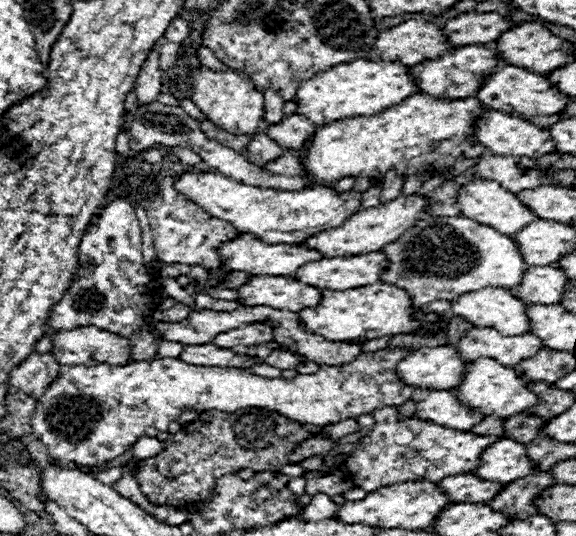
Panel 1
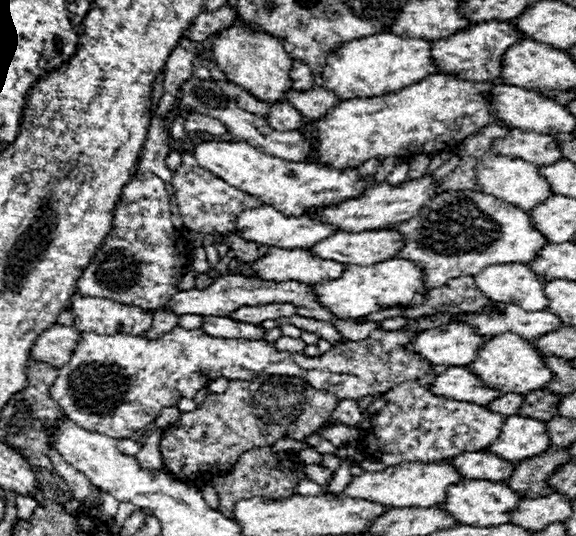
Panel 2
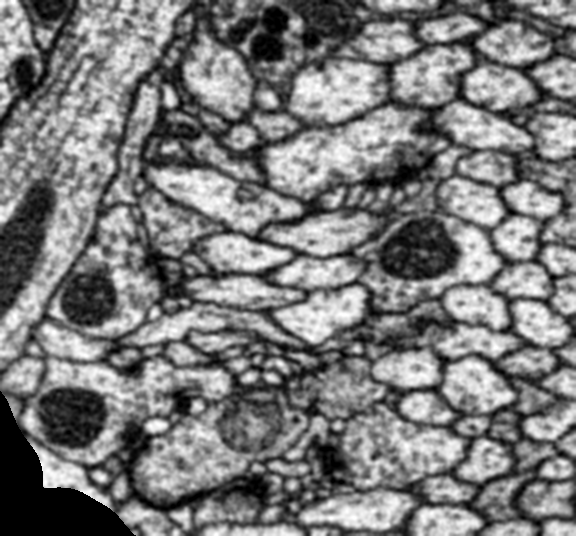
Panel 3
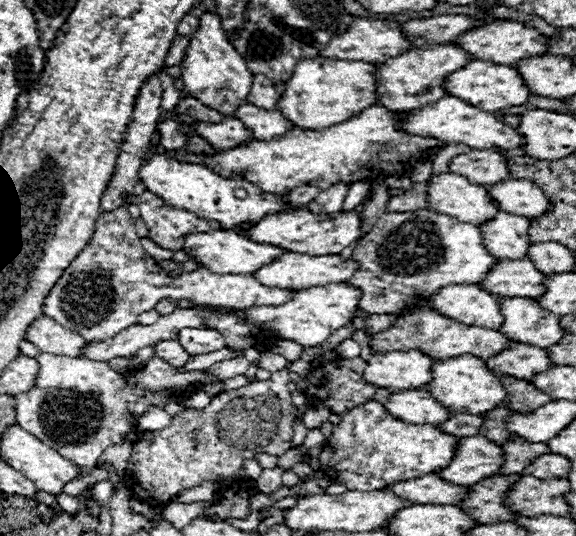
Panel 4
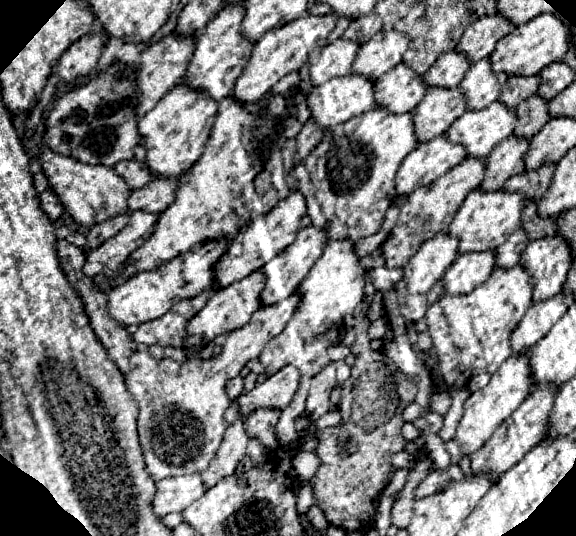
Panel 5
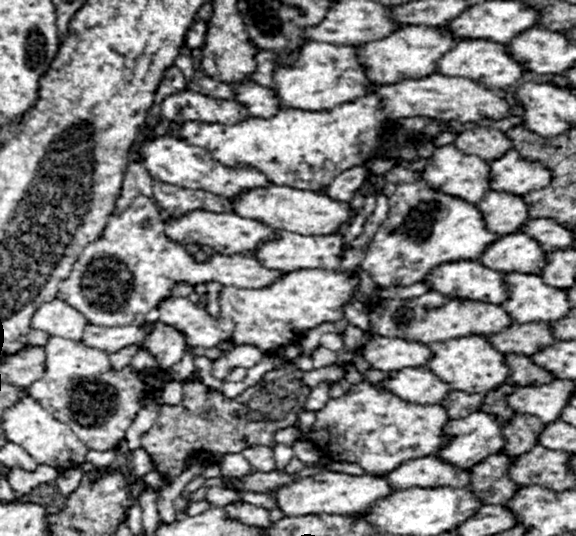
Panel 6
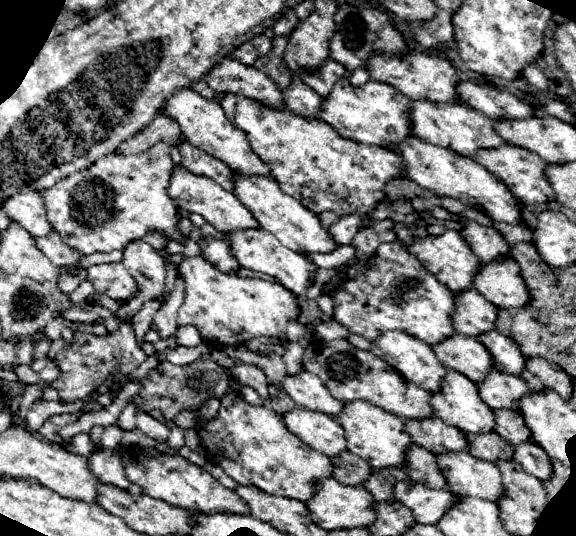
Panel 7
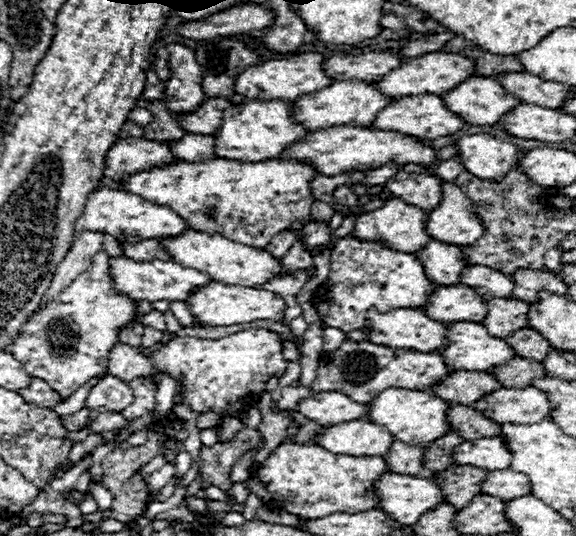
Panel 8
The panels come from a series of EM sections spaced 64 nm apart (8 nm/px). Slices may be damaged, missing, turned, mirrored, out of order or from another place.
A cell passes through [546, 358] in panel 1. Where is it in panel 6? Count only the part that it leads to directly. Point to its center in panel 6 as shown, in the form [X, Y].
[522, 338]

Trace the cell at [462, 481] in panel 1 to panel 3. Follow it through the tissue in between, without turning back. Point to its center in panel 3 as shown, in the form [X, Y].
[444, 489]

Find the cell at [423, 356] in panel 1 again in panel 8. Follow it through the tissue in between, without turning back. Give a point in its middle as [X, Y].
[327, 408]

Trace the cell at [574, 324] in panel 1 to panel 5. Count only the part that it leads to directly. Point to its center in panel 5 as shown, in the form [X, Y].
[481, 132]

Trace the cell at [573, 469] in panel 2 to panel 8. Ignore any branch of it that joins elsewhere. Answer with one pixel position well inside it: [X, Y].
[484, 515]

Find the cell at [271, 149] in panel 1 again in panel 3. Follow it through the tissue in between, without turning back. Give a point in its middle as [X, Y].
[243, 138]

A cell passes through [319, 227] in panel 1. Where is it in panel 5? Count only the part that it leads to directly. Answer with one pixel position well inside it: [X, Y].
[146, 297]

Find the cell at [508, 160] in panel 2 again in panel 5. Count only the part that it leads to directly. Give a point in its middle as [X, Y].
[332, 103]

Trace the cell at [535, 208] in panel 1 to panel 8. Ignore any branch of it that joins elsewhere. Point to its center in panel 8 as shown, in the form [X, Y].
[454, 222]

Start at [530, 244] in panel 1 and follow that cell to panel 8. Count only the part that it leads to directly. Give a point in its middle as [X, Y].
[443, 262]

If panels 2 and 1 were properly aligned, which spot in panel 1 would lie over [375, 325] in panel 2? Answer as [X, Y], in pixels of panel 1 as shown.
[348, 350]

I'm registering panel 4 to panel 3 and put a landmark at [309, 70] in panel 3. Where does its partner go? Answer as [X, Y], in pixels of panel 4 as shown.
[309, 70]

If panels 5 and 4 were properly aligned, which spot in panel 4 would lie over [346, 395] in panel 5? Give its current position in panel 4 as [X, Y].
[231, 396]

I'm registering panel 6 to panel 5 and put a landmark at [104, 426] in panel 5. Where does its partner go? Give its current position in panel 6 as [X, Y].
[67, 224]

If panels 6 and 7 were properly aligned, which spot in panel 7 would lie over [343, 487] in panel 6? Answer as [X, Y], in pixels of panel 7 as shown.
[215, 494]

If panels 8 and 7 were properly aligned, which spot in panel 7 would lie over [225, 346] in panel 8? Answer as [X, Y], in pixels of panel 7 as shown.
[233, 284]

